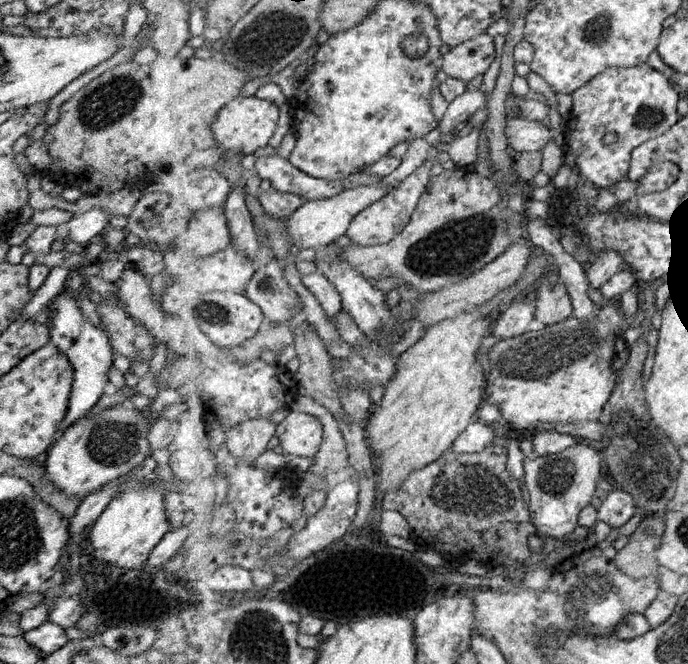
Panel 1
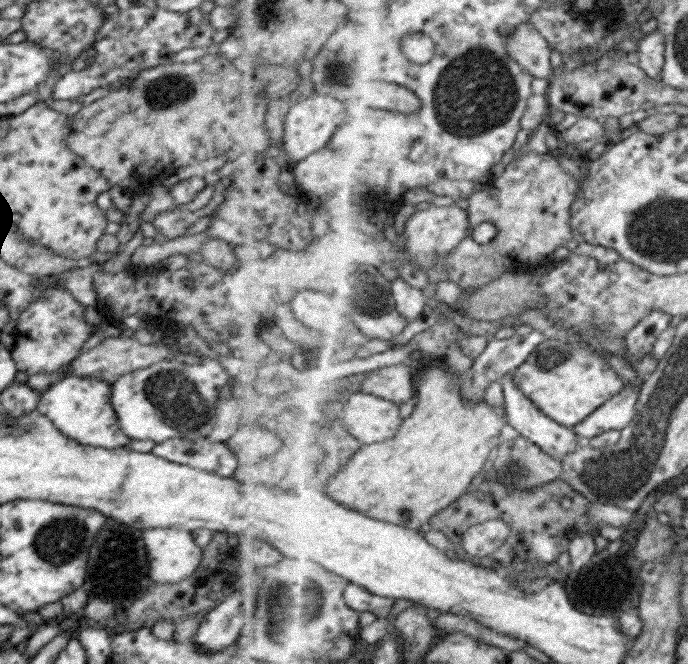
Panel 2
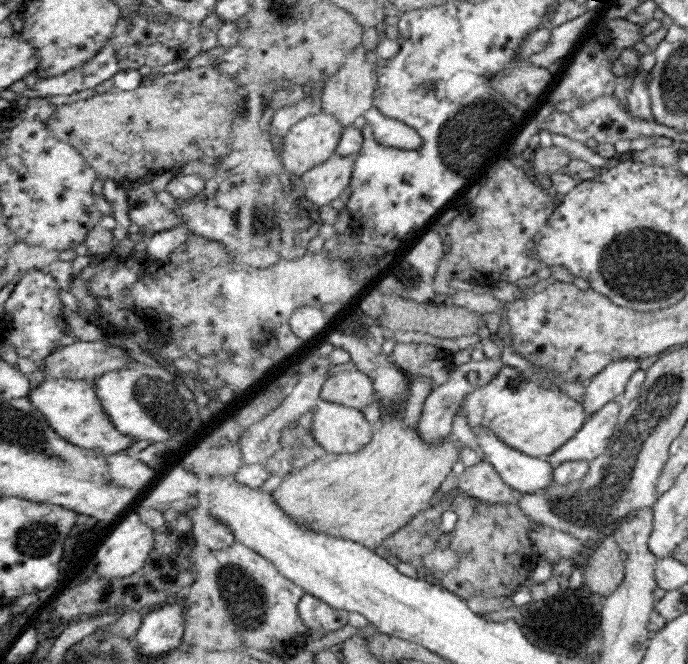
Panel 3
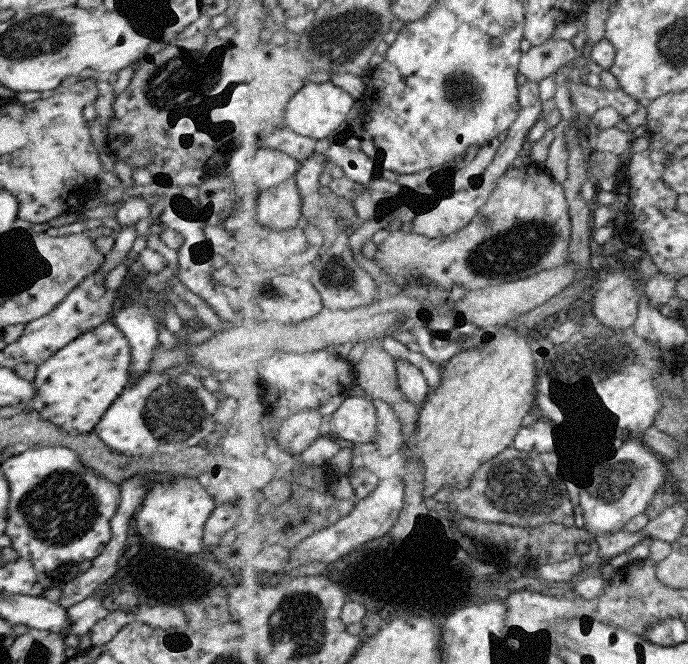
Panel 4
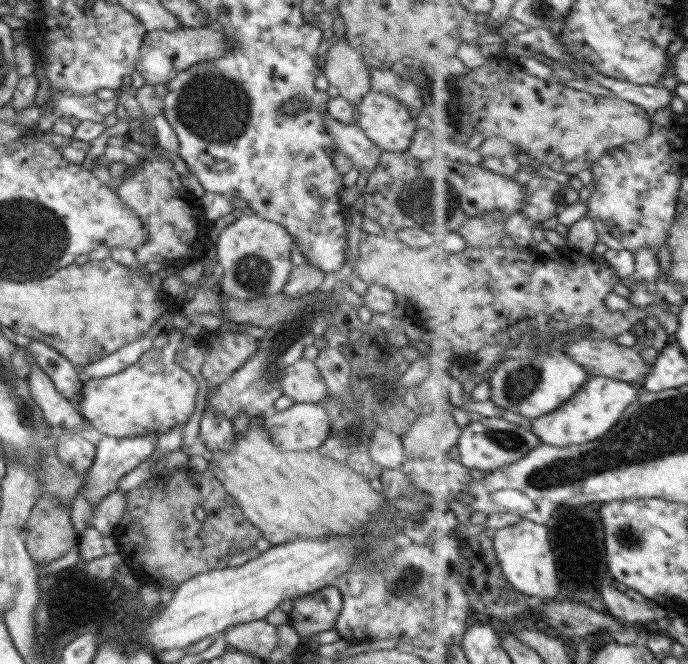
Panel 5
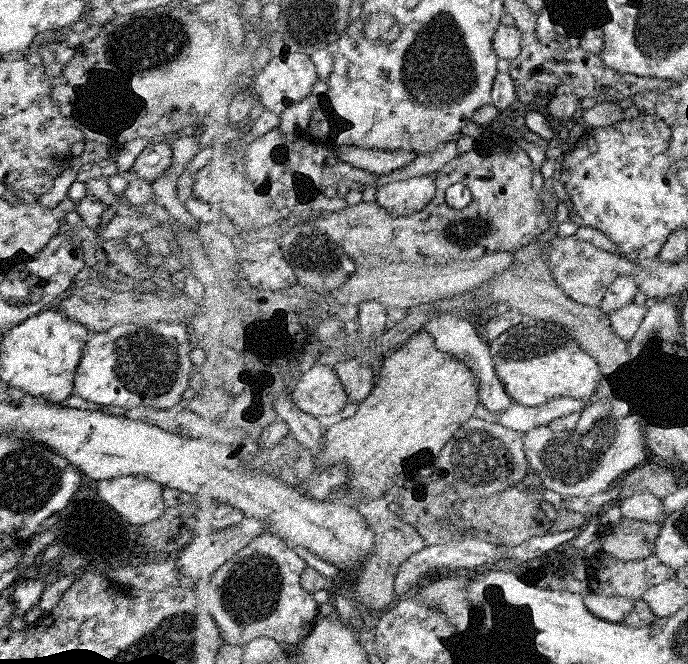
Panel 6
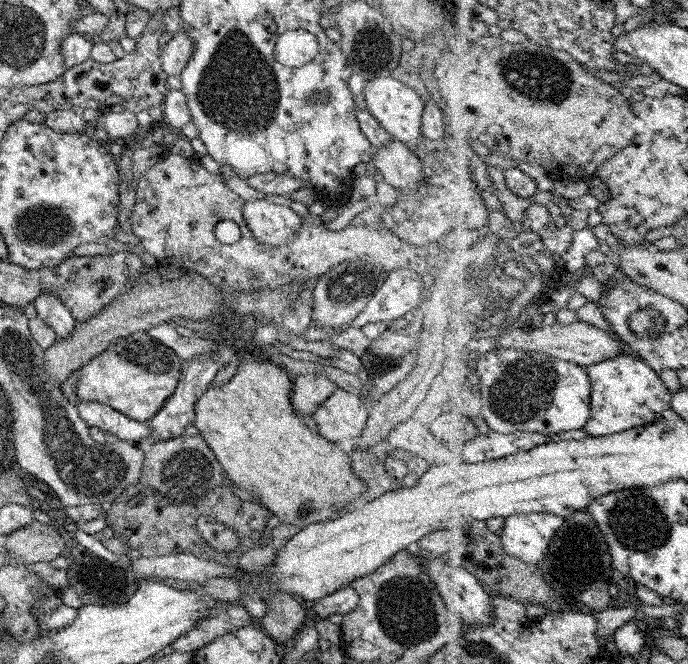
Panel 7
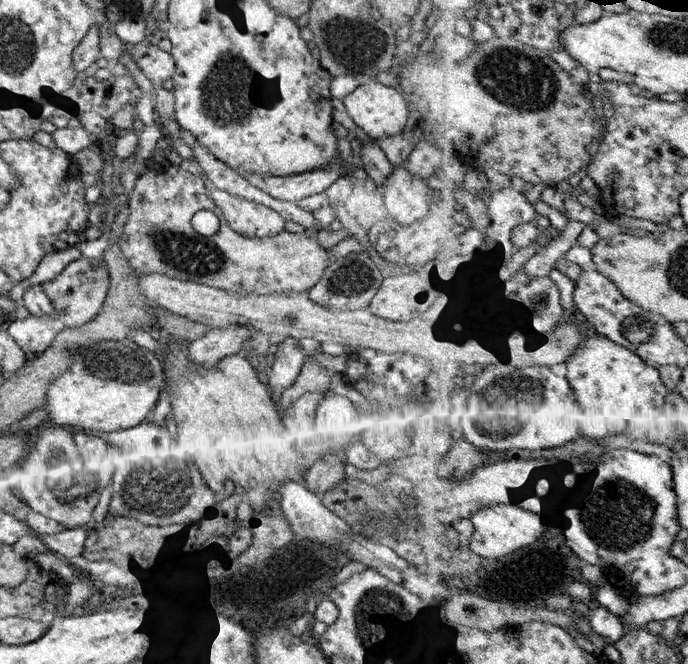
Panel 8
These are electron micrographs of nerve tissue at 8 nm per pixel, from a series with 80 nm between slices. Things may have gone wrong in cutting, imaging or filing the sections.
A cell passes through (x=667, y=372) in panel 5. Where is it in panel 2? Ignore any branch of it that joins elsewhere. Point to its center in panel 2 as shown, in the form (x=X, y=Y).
(x=17, y=398)

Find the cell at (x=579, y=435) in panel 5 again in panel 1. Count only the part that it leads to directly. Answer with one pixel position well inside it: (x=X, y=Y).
(x=26, y=406)

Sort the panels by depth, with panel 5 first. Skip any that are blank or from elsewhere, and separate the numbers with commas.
5, 3, 2, 7, 6, 8, 4, 1

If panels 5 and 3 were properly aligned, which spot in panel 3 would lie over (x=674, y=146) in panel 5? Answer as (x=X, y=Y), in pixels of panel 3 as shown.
(x=10, y=143)

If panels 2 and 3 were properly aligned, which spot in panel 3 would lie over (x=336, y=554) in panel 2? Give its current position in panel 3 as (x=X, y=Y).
(x=291, y=566)

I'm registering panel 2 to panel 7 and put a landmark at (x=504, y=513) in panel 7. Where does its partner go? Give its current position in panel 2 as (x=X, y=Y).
(x=198, y=527)

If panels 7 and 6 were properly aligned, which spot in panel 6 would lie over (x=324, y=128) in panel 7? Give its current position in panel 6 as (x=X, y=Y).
(x=355, y=106)

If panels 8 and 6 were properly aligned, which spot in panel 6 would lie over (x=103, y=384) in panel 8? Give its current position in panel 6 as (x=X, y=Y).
(x=554, y=361)

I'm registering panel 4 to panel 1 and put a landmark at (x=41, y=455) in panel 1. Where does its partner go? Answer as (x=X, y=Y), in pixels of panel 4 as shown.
(x=93, y=426)

